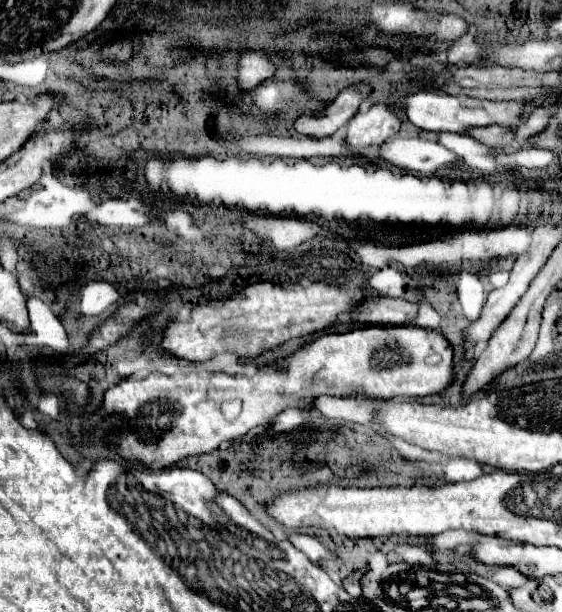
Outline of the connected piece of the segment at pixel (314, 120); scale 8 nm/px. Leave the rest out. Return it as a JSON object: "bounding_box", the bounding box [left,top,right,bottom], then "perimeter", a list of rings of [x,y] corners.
{"bounding_box":[296,85,372,139],"perimeter":[[[360,85],[360,87],[348,87],[344,89],[328,109],[316,113],[316,115],[302,115],[296,121],[296,131],[310,135],[314,139],[332,135],[334,131],[338,131],[344,123],[348,123],[350,117],[354,117],[354,113],[358,111],[360,103],[364,99],[368,99],[372,93],[370,85]]]}

